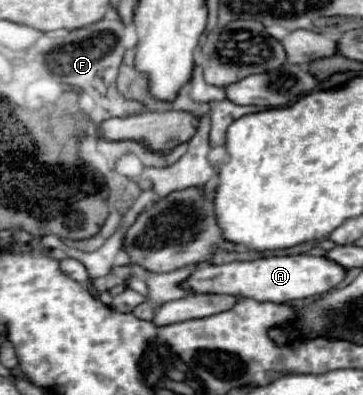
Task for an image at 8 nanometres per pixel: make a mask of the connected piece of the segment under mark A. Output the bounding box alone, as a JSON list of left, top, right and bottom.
[180,256,344,302]

